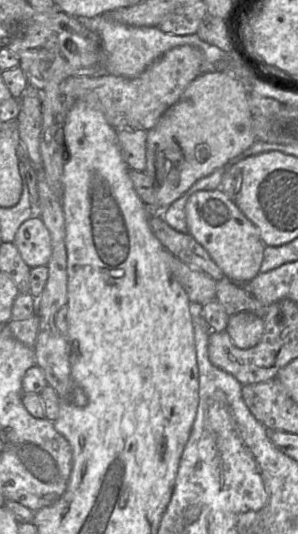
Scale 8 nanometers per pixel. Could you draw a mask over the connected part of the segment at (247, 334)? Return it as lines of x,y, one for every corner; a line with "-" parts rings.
249,311
231,315
225,329
232,342
241,349
248,349
257,345
263,337
264,330
263,318

